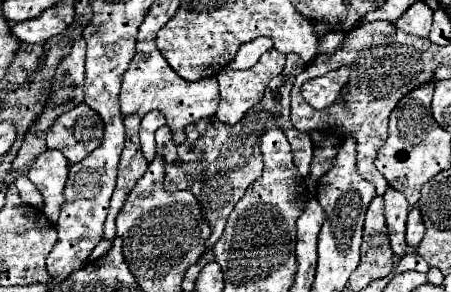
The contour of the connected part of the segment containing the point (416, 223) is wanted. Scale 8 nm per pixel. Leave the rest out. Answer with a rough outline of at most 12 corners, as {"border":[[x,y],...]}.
{"border":[[420,209],[408,213],[408,247],[418,247],[424,237]]}

